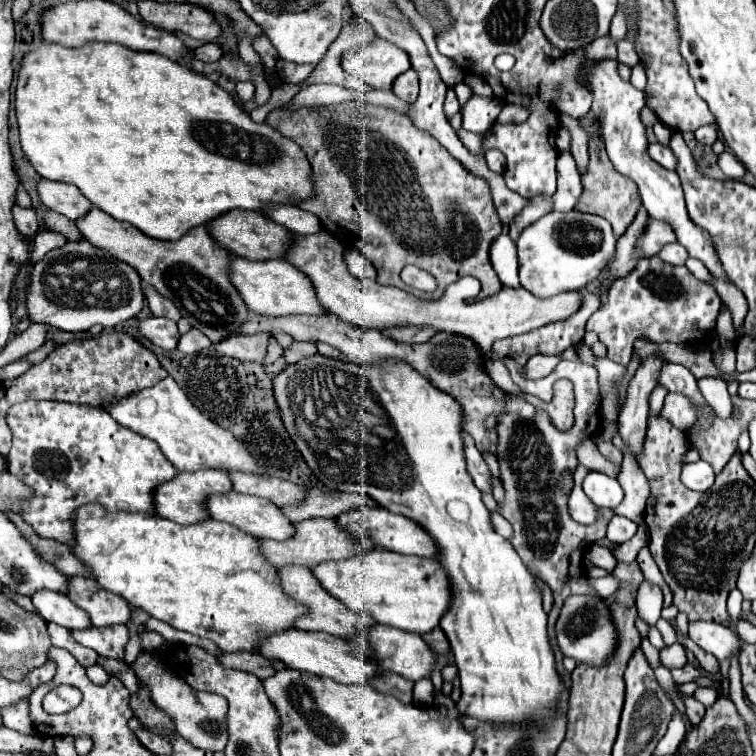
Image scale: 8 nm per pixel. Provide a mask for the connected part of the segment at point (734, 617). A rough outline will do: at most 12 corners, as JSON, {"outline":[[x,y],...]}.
{"outline":[[735,588],[727,598],[727,610],[731,618],[731,630],[741,616],[743,596]]}

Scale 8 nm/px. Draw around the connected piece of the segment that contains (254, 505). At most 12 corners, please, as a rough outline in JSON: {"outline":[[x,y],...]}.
{"outline":[[215,494],[203,508],[257,538],[289,540],[293,522],[259,496]]}

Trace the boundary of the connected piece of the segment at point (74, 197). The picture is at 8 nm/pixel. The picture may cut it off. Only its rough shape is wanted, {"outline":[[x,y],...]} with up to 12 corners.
{"outline":[[41,178],[37,194],[49,210],[77,220],[93,206],[77,186]]}

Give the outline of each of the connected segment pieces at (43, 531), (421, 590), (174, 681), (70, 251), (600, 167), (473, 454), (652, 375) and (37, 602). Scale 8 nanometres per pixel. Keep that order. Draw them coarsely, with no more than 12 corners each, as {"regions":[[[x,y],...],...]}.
{"regions":[[[15,404],[23,520],[73,542],[75,508],[151,512],[177,470],[103,408]],[[369,550],[311,572],[353,612],[433,630],[451,604],[437,560]],[[141,652],[131,668],[195,748],[227,744],[227,700]],[[87,240],[33,268],[27,316],[67,332],[135,318],[139,274]],[[603,140],[589,142],[589,168],[575,208],[605,216],[621,238],[643,202],[615,170]],[[463,432],[467,470],[483,494],[493,494],[491,472]],[[663,360],[641,362],[619,414],[623,454],[637,460],[647,434],[649,394]],[[39,590],[31,602],[47,622],[71,630],[91,626],[65,594]]]}

